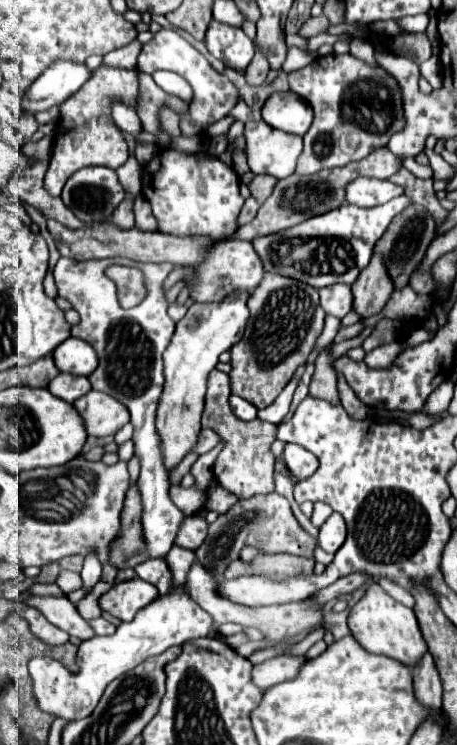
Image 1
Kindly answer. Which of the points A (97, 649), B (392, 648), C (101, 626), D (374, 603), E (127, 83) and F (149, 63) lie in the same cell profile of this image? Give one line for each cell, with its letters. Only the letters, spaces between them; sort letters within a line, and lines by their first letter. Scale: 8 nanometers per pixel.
A
B D
C
E
F

